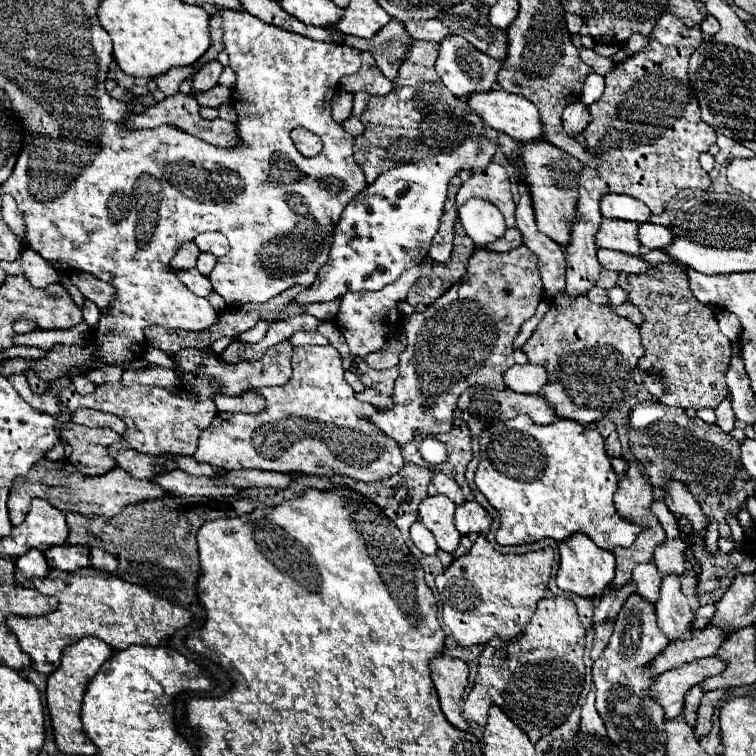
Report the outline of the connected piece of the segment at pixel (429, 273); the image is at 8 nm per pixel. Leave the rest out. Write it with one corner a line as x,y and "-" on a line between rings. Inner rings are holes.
459,221
455,223
455,241
453,253
447,263
433,263
431,259
421,263
421,277
409,289
407,301
409,305
431,305
439,299
453,283
461,281
467,271
467,261
475,251
475,243
463,233

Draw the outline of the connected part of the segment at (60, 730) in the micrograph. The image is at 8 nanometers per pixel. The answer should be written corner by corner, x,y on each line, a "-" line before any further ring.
85,637
73,645
69,645
63,651
61,667
49,675
47,681
47,709
53,721
55,731
55,743
61,753
67,755
95,755
97,747
91,743
91,739
83,731
81,723
81,705
83,695
89,685
89,681
95,677
99,667
113,655
113,649
99,637

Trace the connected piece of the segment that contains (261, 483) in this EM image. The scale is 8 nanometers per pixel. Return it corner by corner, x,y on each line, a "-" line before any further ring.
243,469
243,471
231,471
221,477
227,483
233,483
235,487
275,487
275,489
285,489
291,485
293,477
291,475
281,475
273,471
253,471
253,469

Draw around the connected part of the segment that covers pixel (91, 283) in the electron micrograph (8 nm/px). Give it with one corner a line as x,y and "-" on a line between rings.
71,273
71,279
79,287
79,291
99,307
101,313
107,313
111,301
115,299
113,285
107,285
105,281
97,279
95,275
89,275
89,273

